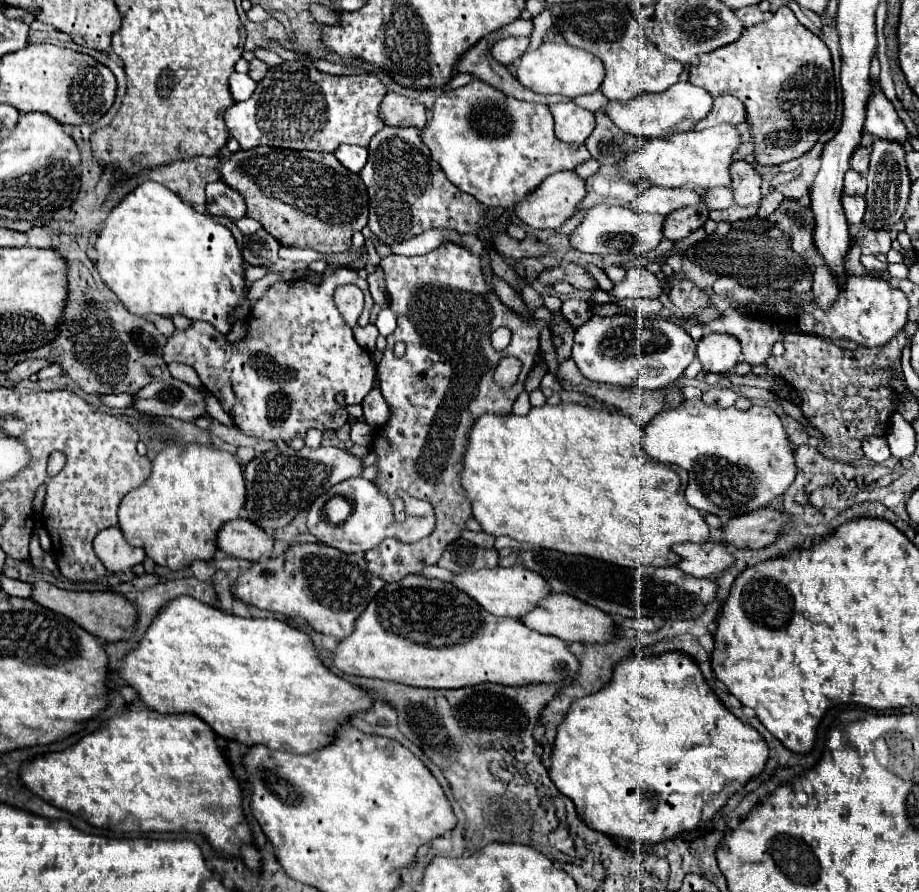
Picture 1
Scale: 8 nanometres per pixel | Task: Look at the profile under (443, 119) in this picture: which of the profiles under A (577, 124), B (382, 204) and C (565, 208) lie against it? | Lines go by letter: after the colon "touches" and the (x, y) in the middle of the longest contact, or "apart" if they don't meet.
A: touches (554, 132)
B: touches (447, 176)
C: touches (540, 184)

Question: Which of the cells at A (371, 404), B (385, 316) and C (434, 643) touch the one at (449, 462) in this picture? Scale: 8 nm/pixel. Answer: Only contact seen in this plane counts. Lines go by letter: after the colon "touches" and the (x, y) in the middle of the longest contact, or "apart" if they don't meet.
A: touches (388, 409)
B: touches (395, 321)
C: touches (402, 578)

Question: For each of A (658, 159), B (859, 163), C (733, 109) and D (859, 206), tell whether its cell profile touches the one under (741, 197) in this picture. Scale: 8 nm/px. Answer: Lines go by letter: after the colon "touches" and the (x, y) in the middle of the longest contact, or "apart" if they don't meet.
A: touches (730, 173)
B: apart
C: apart
D: apart

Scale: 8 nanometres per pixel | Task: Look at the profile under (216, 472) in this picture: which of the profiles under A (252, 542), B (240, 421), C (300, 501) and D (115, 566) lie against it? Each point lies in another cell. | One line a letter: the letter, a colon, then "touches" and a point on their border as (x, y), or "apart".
A: touches (219, 531)
B: apart
C: touches (244, 488)
D: touches (131, 544)

